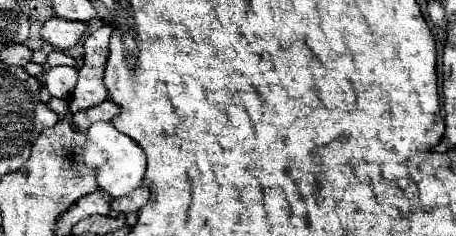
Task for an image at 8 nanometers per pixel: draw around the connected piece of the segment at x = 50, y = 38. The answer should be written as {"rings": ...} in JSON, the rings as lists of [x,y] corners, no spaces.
{"rings":[[[51,17],[49,21],[45,21],[45,25],[41,29],[41,37],[49,45],[65,51],[65,49],[71,49],[83,37],[85,29],[87,29],[87,23]]]}

